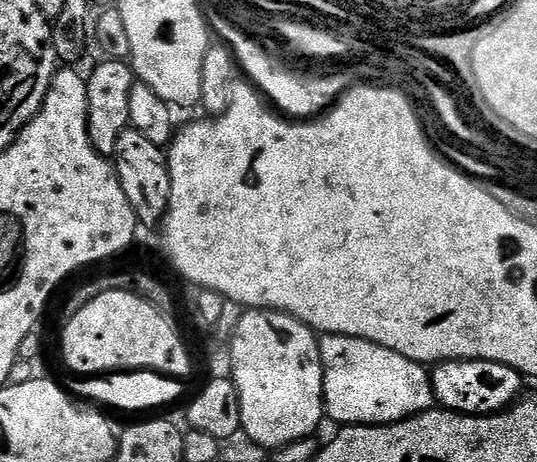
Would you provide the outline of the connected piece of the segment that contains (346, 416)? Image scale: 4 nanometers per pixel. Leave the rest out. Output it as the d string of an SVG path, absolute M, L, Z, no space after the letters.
M321 335L319 341L324 371L324 411L336 426L397 424L433 411L436 395L425 365L362 338Z

